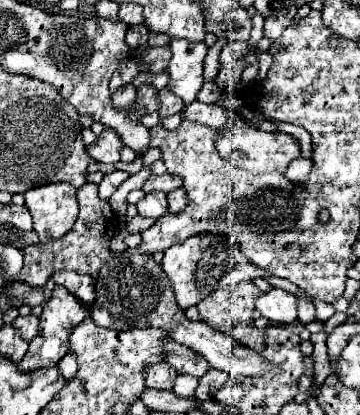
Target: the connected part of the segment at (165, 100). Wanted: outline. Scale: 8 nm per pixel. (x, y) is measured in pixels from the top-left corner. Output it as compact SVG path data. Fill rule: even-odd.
M162 88L160 90L160 118L166 118L166 116L172 116L172 114L180 114L182 108L184 108L184 102L170 90L170 88Z

